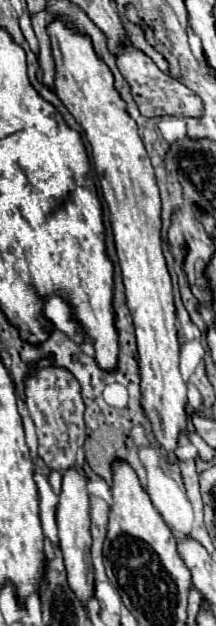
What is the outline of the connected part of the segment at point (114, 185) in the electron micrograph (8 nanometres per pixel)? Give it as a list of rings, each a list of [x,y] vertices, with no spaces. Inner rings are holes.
[[[60,17],[46,25],[54,57],[54,91],[74,119],[86,131],[92,145],[94,169],[102,185],[102,195],[110,209],[110,223],[116,241],[116,253],[126,287],[128,309],[136,327],[142,409],[152,425],[154,439],[166,451],[168,461],[176,463],[178,437],[188,425],[186,381],[180,375],[180,343],[176,329],[176,309],[172,297],[172,279],[162,255],[162,201],[150,157],[138,135],[136,121],[126,111],[126,101],[114,87],[108,65],[96,55],[92,39],[68,27]]]

